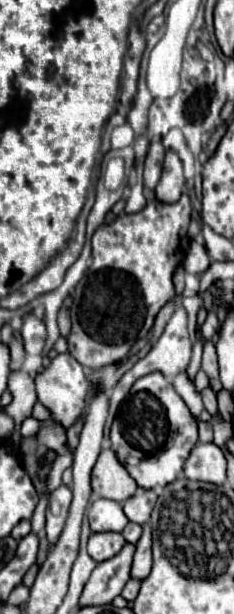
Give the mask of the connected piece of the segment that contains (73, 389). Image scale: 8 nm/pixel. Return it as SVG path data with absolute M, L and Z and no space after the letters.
M70 353L58 355L52 359L50 367L44 369L38 377L36 377L36 391L38 391L38 399L50 409L54 421L58 421L60 425L70 427L84 411L86 407L86 393L88 393L88 377L82 365L78 365L78 361L74 361L74 357L70 357Z

